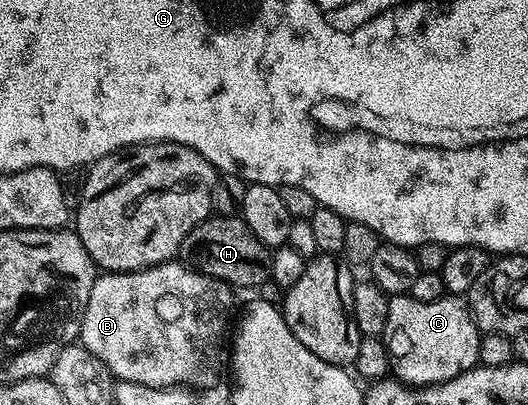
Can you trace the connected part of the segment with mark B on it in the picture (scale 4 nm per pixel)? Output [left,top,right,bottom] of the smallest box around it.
[80,261,234,389]

